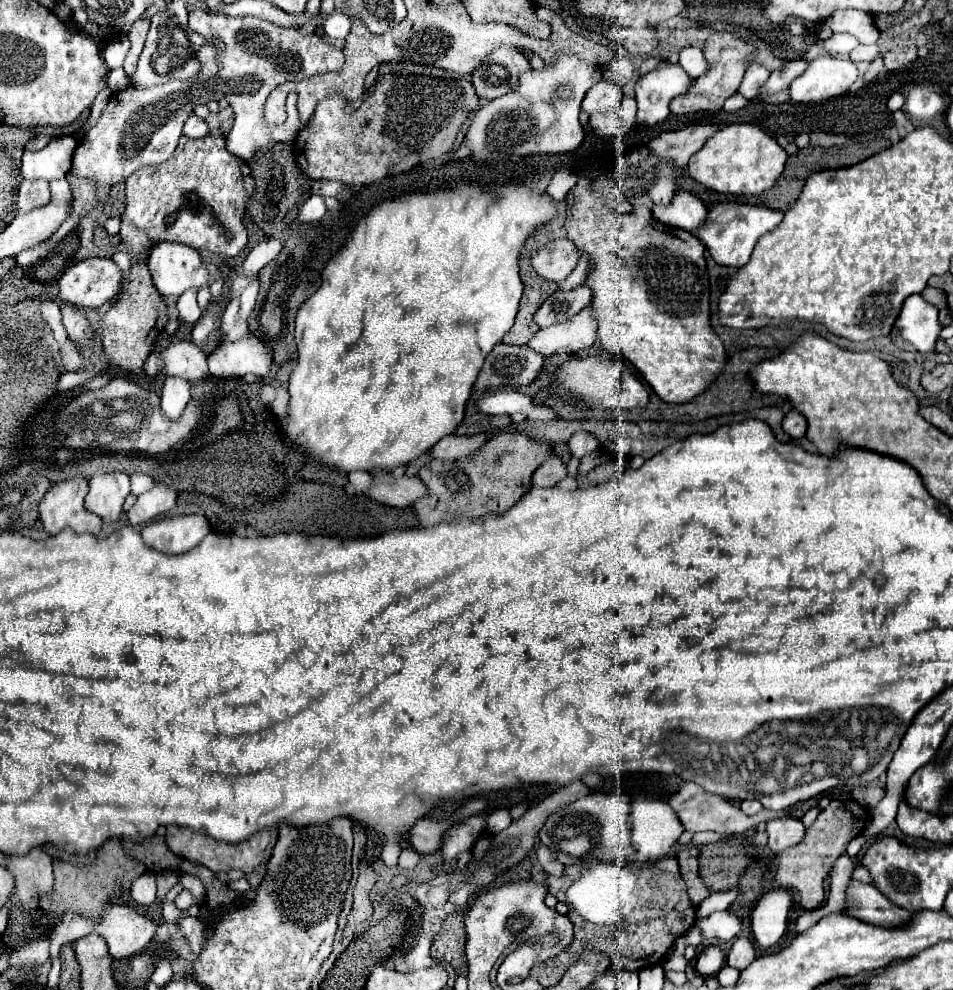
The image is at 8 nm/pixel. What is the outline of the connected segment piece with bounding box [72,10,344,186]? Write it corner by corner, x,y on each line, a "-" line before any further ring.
192,10
188,14
188,26
192,32
206,38
206,46
200,52
204,54
202,60
206,60
202,62
202,72
192,80
170,80
144,90
128,86
112,94
100,120
84,134
74,152
72,170
78,176
92,178
98,186
114,186
142,166
168,160
178,146
184,120
192,114
196,104
208,104
210,100
228,100
234,110
236,118
228,134
228,152
234,156
252,160
254,152
268,142
292,144
300,130
300,116
288,114
282,126
264,124
268,94
284,82
336,72
344,64
344,52
324,42
320,36
302,34
298,28
280,28
252,16
230,18

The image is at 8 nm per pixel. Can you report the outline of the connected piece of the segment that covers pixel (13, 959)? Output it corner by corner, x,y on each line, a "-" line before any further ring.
38,938
32,942
26,942
24,946
16,948
10,954
10,968
22,968
22,966
40,966
48,960
48,948
50,948
50,938

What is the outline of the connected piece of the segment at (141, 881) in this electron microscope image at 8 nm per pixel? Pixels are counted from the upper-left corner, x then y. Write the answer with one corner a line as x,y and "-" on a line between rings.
146,872
138,877
131,885
130,896
136,904
150,906
156,900
156,874

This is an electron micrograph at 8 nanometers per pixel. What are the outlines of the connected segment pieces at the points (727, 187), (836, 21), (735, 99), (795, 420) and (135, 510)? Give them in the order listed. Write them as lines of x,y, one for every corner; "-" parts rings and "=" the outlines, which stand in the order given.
728,124
718,130
688,162
688,176
720,194
762,194
776,184
786,164
786,150
752,124
=
858,8
836,10
836,14
824,20
824,26
828,26
832,32
846,32
856,36
860,44
876,44
880,36
878,28
874,26
872,14
=
734,94
734,96
730,96
730,98
724,102
724,110
726,110
726,112
736,112
736,110
744,108
746,104
748,104
748,100
746,100
742,94
=
790,410
782,422
782,428
792,438
802,438
806,432
806,418
800,416
796,410
=
154,484
148,492
140,494
136,504
128,512
128,520
132,526
146,524
160,514
166,514
176,504
176,492
166,484

